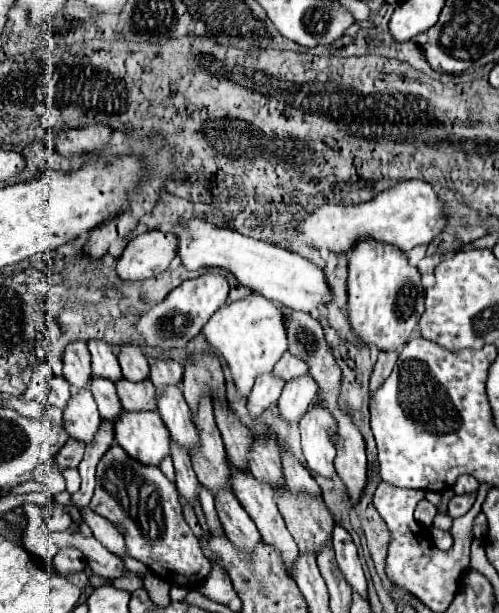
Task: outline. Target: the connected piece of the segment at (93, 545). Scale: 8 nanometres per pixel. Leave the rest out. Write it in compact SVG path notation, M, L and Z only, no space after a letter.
M67 531L61 533L59 535L59 543L55 543L55 545L57 547L61 547L61 545L73 545L73 547L81 549L83 555L85 555L85 559L87 559L87 563L93 565L93 569L97 569L97 573L101 573L101 577L105 577L105 579L115 581L115 579L121 579L123 575L129 573L125 569L123 561L117 555L113 555L111 551L107 551L95 537L89 537L89 539L81 537L81 531L77 531L73 535L69 535Z

